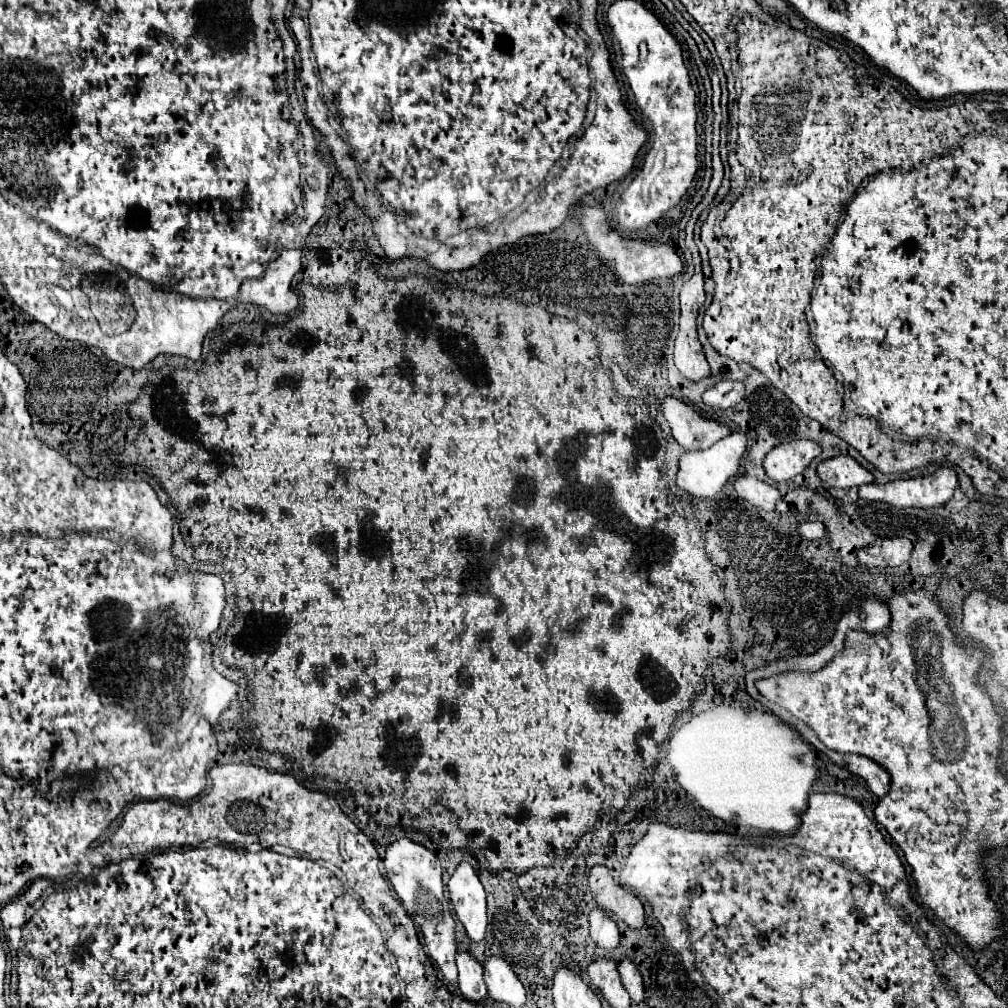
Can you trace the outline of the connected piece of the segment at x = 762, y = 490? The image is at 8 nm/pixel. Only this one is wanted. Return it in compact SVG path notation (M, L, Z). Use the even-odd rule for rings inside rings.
M741 475L735 479L735 491L737 495L747 501L749 505L753 507L759 507L767 513L773 513L775 511L775 503L781 499L779 491L751 475Z

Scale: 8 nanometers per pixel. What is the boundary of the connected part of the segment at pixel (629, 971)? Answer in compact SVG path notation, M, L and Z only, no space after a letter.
M623 959L619 963L619 973L621 973L623 987L631 995L631 1001L633 1003L643 1003L645 1001L645 989L643 989L643 979L641 979L639 969L629 959Z

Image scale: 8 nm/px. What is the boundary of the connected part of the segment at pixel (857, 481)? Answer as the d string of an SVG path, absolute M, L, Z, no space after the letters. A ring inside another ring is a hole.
M845 455L821 461L817 465L817 475L827 487L837 489L849 489L873 483L873 475L867 469L863 469L855 459Z

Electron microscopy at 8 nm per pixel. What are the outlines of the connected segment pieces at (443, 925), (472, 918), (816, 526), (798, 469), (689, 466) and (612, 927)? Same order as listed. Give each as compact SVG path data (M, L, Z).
M399 839L387 847L383 863L387 869L387 879L391 881L397 897L401 899L407 915L413 915L413 923L415 927L419 927L423 935L427 955L439 965L443 977L451 985L457 985L455 921L451 917L449 903L445 901L445 895L443 895L443 883L441 883L443 869L439 859L423 845L413 843L411 839Z
M465 861L457 865L447 887L457 919L463 923L469 939L473 943L483 941L487 929L487 913L485 913L487 901L485 901L485 889L473 867Z
M803 521L797 525L797 533L803 541L817 541L825 537L825 525L819 521Z
M811 441L783 443L775 447L775 451L767 453L763 467L765 467L765 473L773 481L781 483L781 481L789 481L795 475L803 473L819 453L821 453L821 447Z
M731 433L727 439L721 439L707 451L687 451L681 455L679 473L677 473L677 487L689 493L695 499L715 499L725 483L739 473L741 457L747 449L747 439L743 433Z
M593 909L591 915L589 915L589 935L591 939L595 941L595 945L607 949L607 951L613 951L619 947L619 931L617 931L617 925L611 917L607 917L603 911L599 909Z

